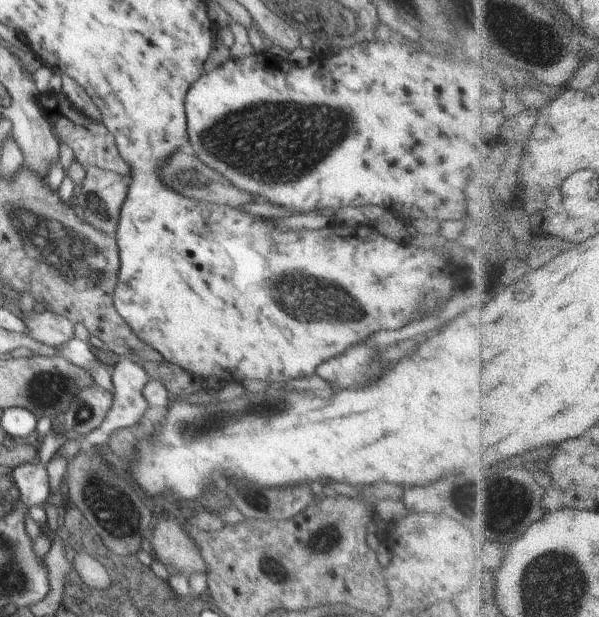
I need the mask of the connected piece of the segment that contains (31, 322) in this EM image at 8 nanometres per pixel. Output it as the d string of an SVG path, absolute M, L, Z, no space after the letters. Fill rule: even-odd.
M16 306L16 316L22 318L28 328L28 334L46 346L54 347L67 344L72 338L75 338L75 325L70 318L54 312L54 310L45 310L41 314L33 311L26 317L22 317L18 306Z

